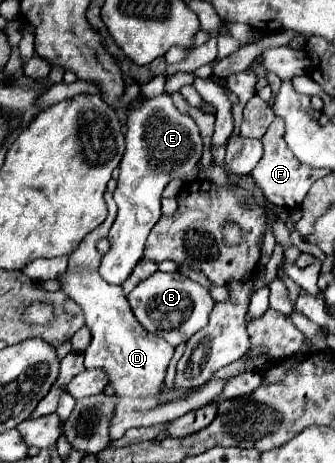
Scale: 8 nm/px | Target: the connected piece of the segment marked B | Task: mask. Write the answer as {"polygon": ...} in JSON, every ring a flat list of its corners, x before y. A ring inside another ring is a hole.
{"polygon":[[156,271,154,275,136,285,136,289,128,295,128,301,138,323,146,331,166,339,172,347,186,343,198,329,202,329,208,323,208,313,214,307,214,299,210,297,208,289,194,283,192,279,184,277,178,271,176,273]]}

